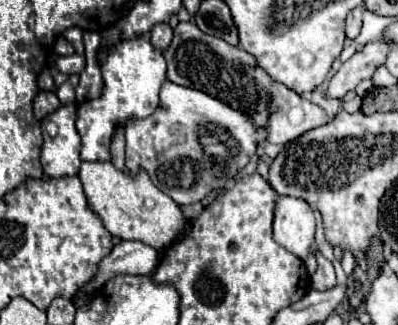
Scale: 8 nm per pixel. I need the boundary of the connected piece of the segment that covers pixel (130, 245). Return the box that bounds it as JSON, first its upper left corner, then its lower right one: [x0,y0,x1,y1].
[78,241,160,295]

